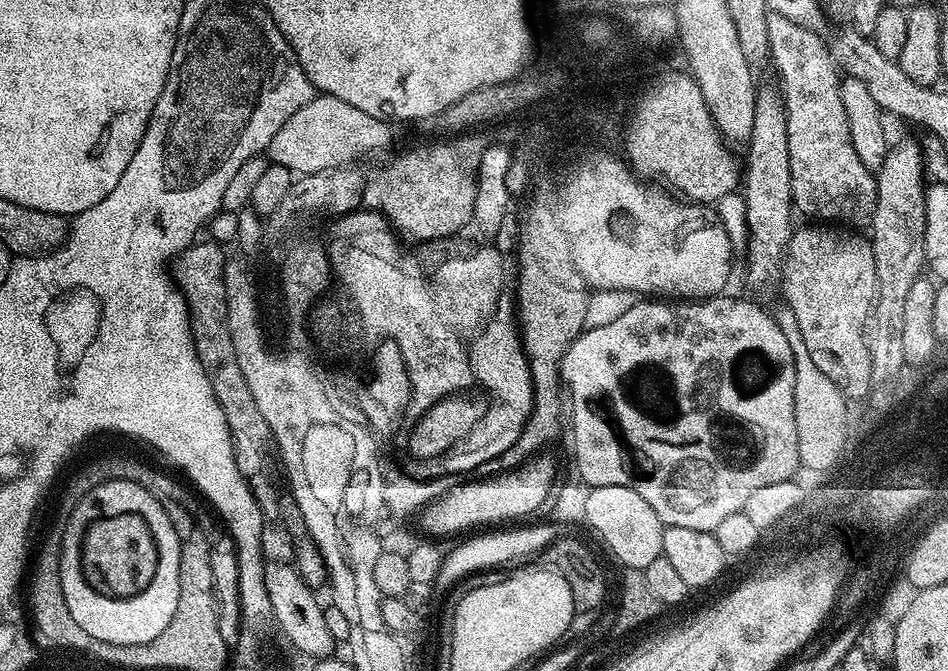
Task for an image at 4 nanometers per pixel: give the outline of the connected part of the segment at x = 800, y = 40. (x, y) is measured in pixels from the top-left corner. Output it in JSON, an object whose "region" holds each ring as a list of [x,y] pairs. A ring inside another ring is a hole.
{"region":[[[775,14],[768,18],[768,50],[770,64],[776,67],[781,76],[779,91],[786,114],[786,134],[788,135],[788,154],[790,156],[790,190],[795,211],[804,216],[813,216],[816,222],[835,222],[852,230],[869,227],[876,209],[876,178],[862,164],[850,140],[850,127],[842,106],[840,93],[841,73],[830,48],[823,44],[821,33],[790,22]]]}

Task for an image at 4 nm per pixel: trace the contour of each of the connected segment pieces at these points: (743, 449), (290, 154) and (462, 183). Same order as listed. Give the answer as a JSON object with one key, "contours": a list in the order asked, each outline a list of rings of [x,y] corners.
{"contours":[[[[721,294],[707,300],[693,300],[691,302],[665,302],[660,298],[641,299],[634,306],[630,306],[630,310],[626,310],[626,314],[622,314],[622,318],[608,323],[607,326],[589,328],[581,332],[572,345],[568,347],[560,363],[560,374],[563,383],[566,385],[567,395],[568,392],[572,395],[572,440],[576,443],[576,468],[580,471],[579,479],[593,488],[598,486],[626,486],[630,490],[634,490],[634,494],[639,494],[644,501],[650,502],[654,514],[658,514],[660,521],[669,528],[687,526],[690,530],[715,532],[718,522],[722,522],[722,518],[730,518],[730,514],[744,510],[750,494],[756,493],[762,486],[770,486],[770,482],[793,479],[797,475],[796,468],[801,467],[800,455],[798,454],[798,426],[794,422],[794,378],[796,377],[794,350],[790,350],[790,342],[786,342],[786,334],[782,334],[779,319],[775,315],[770,316],[763,312],[758,305],[751,304],[748,300],[735,300],[734,297],[728,295]]],[[[318,94],[306,106],[302,106],[302,109],[298,110],[281,130],[278,130],[278,133],[274,134],[266,149],[266,156],[271,163],[286,166],[300,176],[350,166],[356,160],[378,156],[388,151],[394,140],[390,127],[392,126],[383,117],[370,115],[340,98]]],[[[461,134],[451,138],[436,138],[431,142],[424,142],[428,144],[416,144],[413,148],[408,148],[405,152],[398,153],[385,168],[377,170],[376,177],[374,177],[372,181],[367,181],[367,183],[364,184],[364,194],[368,200],[366,206],[372,204],[381,205],[384,208],[382,215],[387,218],[388,223],[392,225],[393,229],[395,229],[401,237],[409,236],[412,240],[444,240],[447,236],[452,236],[455,232],[462,231],[467,224],[468,226],[471,225],[473,223],[472,211],[474,210],[476,183],[479,178],[479,160],[486,145],[484,140],[480,141],[478,137],[472,135],[476,134]]]]}

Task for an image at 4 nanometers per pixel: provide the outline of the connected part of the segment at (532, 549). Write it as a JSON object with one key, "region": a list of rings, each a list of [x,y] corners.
{"region":[[[536,522],[534,526],[514,526],[512,530],[490,530],[490,532],[480,532],[467,537],[462,544],[449,550],[443,557],[439,574],[435,578],[435,585],[440,586],[443,590],[448,590],[466,576],[475,574],[478,571],[486,569],[495,569],[497,567],[508,566],[517,563],[516,560],[526,558],[532,554],[539,555],[549,544],[554,541],[554,535],[559,533],[561,523],[554,522]]]}

